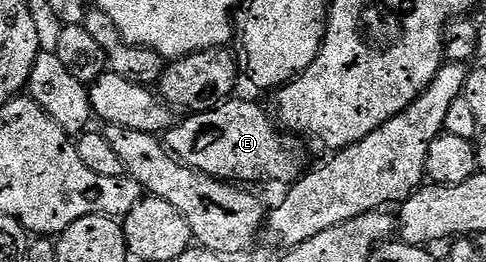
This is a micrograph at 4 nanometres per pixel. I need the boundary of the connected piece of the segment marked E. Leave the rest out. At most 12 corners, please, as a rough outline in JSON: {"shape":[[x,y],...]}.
{"shape":[[227,99],[164,134],[189,169],[231,183],[297,180],[299,142]]}

